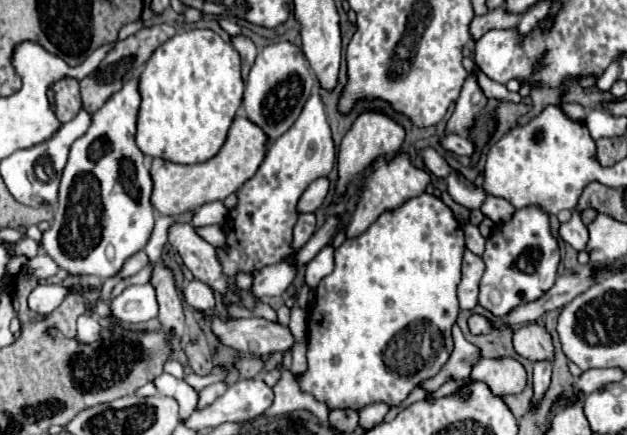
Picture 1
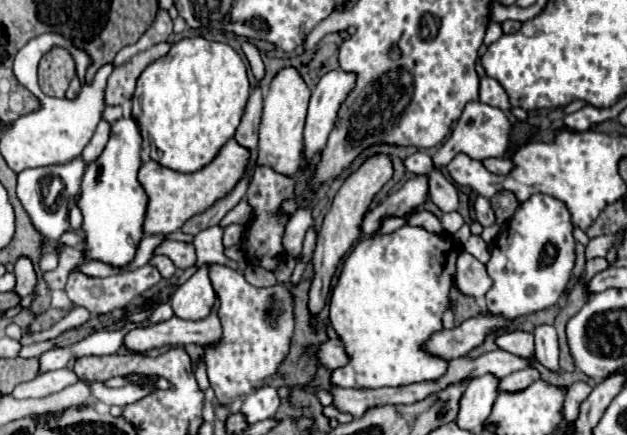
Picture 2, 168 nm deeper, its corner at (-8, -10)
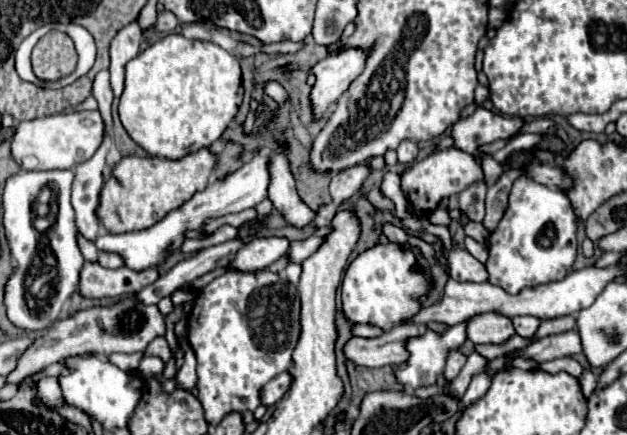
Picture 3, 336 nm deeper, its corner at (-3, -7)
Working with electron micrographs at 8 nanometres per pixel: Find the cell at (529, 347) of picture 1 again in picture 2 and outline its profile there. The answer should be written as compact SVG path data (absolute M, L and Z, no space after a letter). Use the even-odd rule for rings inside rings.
M507 330L507 332L501 332L501 334L497 334L495 344L501 350L505 350L505 352L511 352L511 354L517 354L517 356L523 356L523 358L535 354L533 336L529 332L523 332L523 330Z

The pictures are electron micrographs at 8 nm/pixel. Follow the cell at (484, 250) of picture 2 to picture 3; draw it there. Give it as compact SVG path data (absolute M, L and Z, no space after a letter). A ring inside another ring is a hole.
M466 237L466 239L464 239L464 247L466 247L466 251L468 251L472 257L476 257L480 263L484 263L484 261L488 259L488 249L486 249L486 245L478 243L476 239Z

